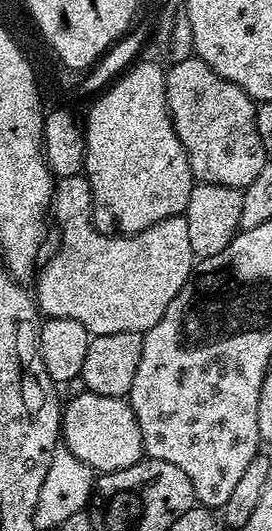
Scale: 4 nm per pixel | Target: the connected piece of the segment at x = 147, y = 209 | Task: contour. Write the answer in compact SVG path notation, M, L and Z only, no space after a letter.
M141 61L133 62L107 90L97 94L95 98L91 100L93 103L92 108L88 111L88 123L86 119L86 122L83 124L86 153L84 154L84 169L82 174L88 179L90 193L92 194L92 223L103 235L133 235L142 229L150 229L150 225L154 225L158 221L166 221L175 215L184 215L187 209L187 202L190 201L190 193L194 184L190 161L186 157L186 149L182 145L182 141L178 141L178 133L174 129L172 115L168 111L165 68L156 61L153 61L154 63L140 62Z

